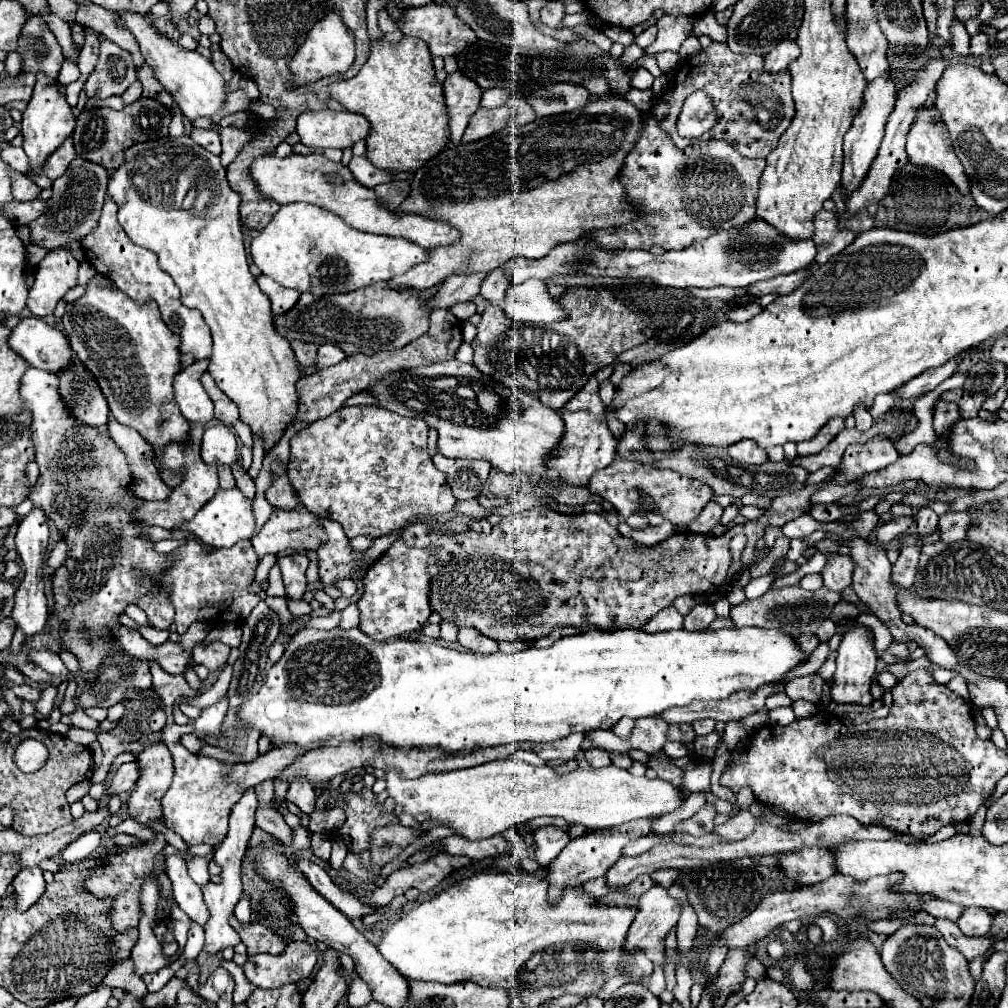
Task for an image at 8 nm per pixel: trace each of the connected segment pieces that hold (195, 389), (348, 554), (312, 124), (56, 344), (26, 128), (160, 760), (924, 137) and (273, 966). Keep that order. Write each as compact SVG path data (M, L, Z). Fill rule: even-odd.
M209 359L197 361L175 375L173 379L173 391L175 391L175 405L179 407L181 415L189 421L207 423L213 419L213 401L205 393L199 377L207 369Z
M319 519L319 527L327 533L327 541L321 543L317 553L319 561L319 577L325 585L335 585L335 579L351 577L361 579L365 573L351 573L351 561L359 557L359 553L349 549L349 541L343 533L343 529L335 521Z
M303 111L297 119L297 133L301 143L311 149L345 149L367 137L369 121L363 115L351 111Z
M23 317L21 323L11 329L7 343L37 369L57 373L71 363L71 347L67 337L37 317Z
M37 77L37 85L33 91L33 97L23 113L23 121L21 121L21 135L23 135L23 149L29 157L29 169L27 169L27 177L31 181L35 181L41 189L51 189L53 181L43 175L43 167L47 163L47 159L63 145L63 141L67 137L71 137L75 129L75 117L71 113L69 103L65 101L65 97L59 95L57 91L57 83L53 85L47 77Z
M145 743L143 751L137 755L137 765L141 769L139 781L129 797L129 815L143 825L151 819L163 821L161 797L173 779L173 759L165 743Z
M921 107L917 117L915 117L915 123L907 135L907 155L909 155L909 161L917 167L927 167L927 169L935 169L939 173L943 173L957 189L961 195L969 195L969 179L965 175L965 169L961 165L961 161L957 159L955 151L951 149L951 141L947 137L947 129L943 123L935 123L937 119L937 113L935 109L931 107Z
M291 941L291 945L287 945L285 953L283 955L269 955L269 953L259 953L259 955L249 955L249 961L245 963L247 969L243 967L245 971L245 977L255 985L255 987L261 987L261 989L277 989L281 985L289 983L298 983L300 980L309 977L311 973L311 947L303 941Z

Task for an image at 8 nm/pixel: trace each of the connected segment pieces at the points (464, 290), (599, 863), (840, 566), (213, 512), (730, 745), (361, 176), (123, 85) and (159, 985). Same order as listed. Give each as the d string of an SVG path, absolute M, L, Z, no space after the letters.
M483 273L473 275L451 275L445 279L445 283L439 287L439 291L425 301L427 309L451 309L455 303L471 301L479 295L481 281L485 279Z
M637 819L637 821L631 821L627 825L621 825L621 827L611 827L611 829L589 829L585 831L585 835L573 839L565 849L563 853L559 853L559 857L555 857L555 861L551 861L551 865L547 867L547 883L549 883L549 901L557 901L563 893L563 889L575 889L575 887L581 887L585 881L593 879L593 877L603 877L609 867L621 857L621 849L631 841L631 839L637 839L637 837L643 837L649 833L649 827L651 827L651 821L653 819Z
M825 553L827 563L821 571L825 587L831 591L843 591L851 585L851 573L853 573L853 559L849 555L839 553Z
M237 485L231 489L217 489L213 499L209 499L191 521L183 521L181 525L173 527L171 531L189 531L195 533L205 545L211 547L233 547L241 539L251 539L255 533L255 513L253 513L253 499L249 499Z
M731 721L731 723L727 723L727 725L725 725L725 731L723 731L721 741L723 741L723 745L727 747L727 751L733 751L733 749L737 747L739 739L741 739L741 737L745 737L745 735L747 735L747 731L745 731L745 729L741 729L739 721Z
M355 155L349 161L347 169L355 177L355 181L359 181L359 185L365 185L365 187L375 187L379 183L391 181L393 175L395 175L395 173L391 173L387 169L377 169L367 157L355 157Z
M103 39L99 47L99 61L85 83L87 97L105 99L111 95L121 95L135 81L137 73L131 53L113 41Z
M173 963L173 965L169 965L169 967L165 967L165 969L161 969L161 971L157 971L157 973L147 973L142 977L148 992L155 993L161 991L167 983L169 983L169 979L175 975L175 971L179 969L181 965L177 965L177 963Z

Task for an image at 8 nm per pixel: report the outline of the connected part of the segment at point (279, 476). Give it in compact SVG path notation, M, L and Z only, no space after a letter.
M273 465L273 473L275 473L275 481L273 485L267 489L265 497L273 507L281 507L281 509L293 509L297 505L295 501L295 491L287 479L287 467L283 465Z

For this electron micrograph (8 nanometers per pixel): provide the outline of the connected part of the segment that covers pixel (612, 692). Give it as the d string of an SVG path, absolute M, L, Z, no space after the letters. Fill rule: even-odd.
M749 627L749 629L719 629L719 631L685 631L685 629L677 629L677 631L661 631L661 633L645 633L645 631L639 631L639 629L617 629L617 631L597 631L597 629L589 629L587 633L579 633L575 637L563 637L559 641L555 641L551 647L547 649L523 649L523 651L515 651L511 655L507 653L473 653L473 651L455 651L455 649L445 649L437 643L421 643L421 641L409 641L409 639L387 639L385 643L377 643L377 641L371 641L371 637L367 637L365 633L361 633L359 629L331 629L331 631L317 631L317 629L301 629L299 633L295 633L283 653L283 657L279 659L279 663L275 663L269 673L267 673L267 679L263 683L263 687L259 689L259 693L255 693L251 699L247 699L243 705L239 705L237 709L237 717L239 721L245 725L245 727L251 727L251 729L257 729L263 737L269 737L271 745L281 749L281 747L287 747L287 745L299 745L303 749L315 749L315 745L319 743L319 747L337 747L341 743L351 743L351 741L361 741L361 739L367 739L367 737L375 737L375 741L379 745L385 745L385 747L399 747L399 749L441 749L441 751L459 751L459 749L471 749L475 745L479 747L495 747L495 745L509 745L509 743L521 743L521 741L531 741L531 743L547 743L547 741L557 741L557 739L563 739L571 733L587 733L591 729L611 729L621 717L631 717L631 719L641 719L641 717L655 717L659 713L663 713L665 709L669 707L675 707L675 705L689 705L691 701L695 699L701 699L701 701L711 701L711 699L723 699L727 695L731 695L733 691L751 691L751 689L757 689L759 685L763 683L769 683L769 681L781 681L783 675L787 671L791 671L795 665L803 663L807 659L807 655L803 651L799 651L795 647L795 643L791 641L791 637L783 631L773 631L773 629L757 629L757 627Z

